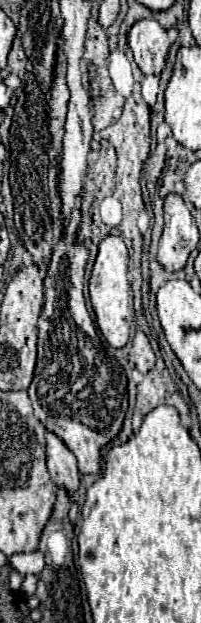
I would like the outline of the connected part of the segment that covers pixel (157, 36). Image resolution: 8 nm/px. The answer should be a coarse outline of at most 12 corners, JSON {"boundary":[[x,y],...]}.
{"boundary":[[156,19],[136,21],[128,43],[144,75],[164,71],[170,41]]}

